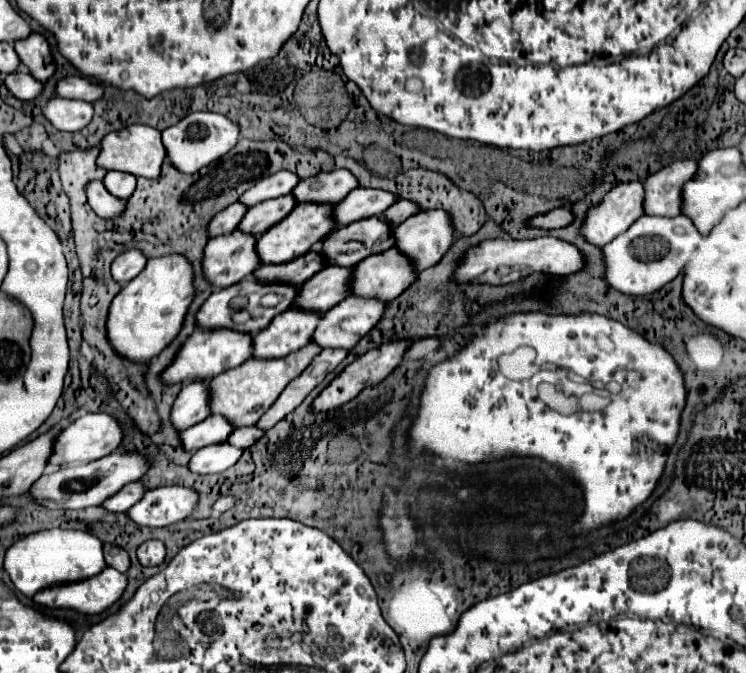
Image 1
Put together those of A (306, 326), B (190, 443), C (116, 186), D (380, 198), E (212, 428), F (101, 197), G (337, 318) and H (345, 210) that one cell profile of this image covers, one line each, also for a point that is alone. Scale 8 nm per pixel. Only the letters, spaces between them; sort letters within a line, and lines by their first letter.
A
B E
C
D H
F
G

